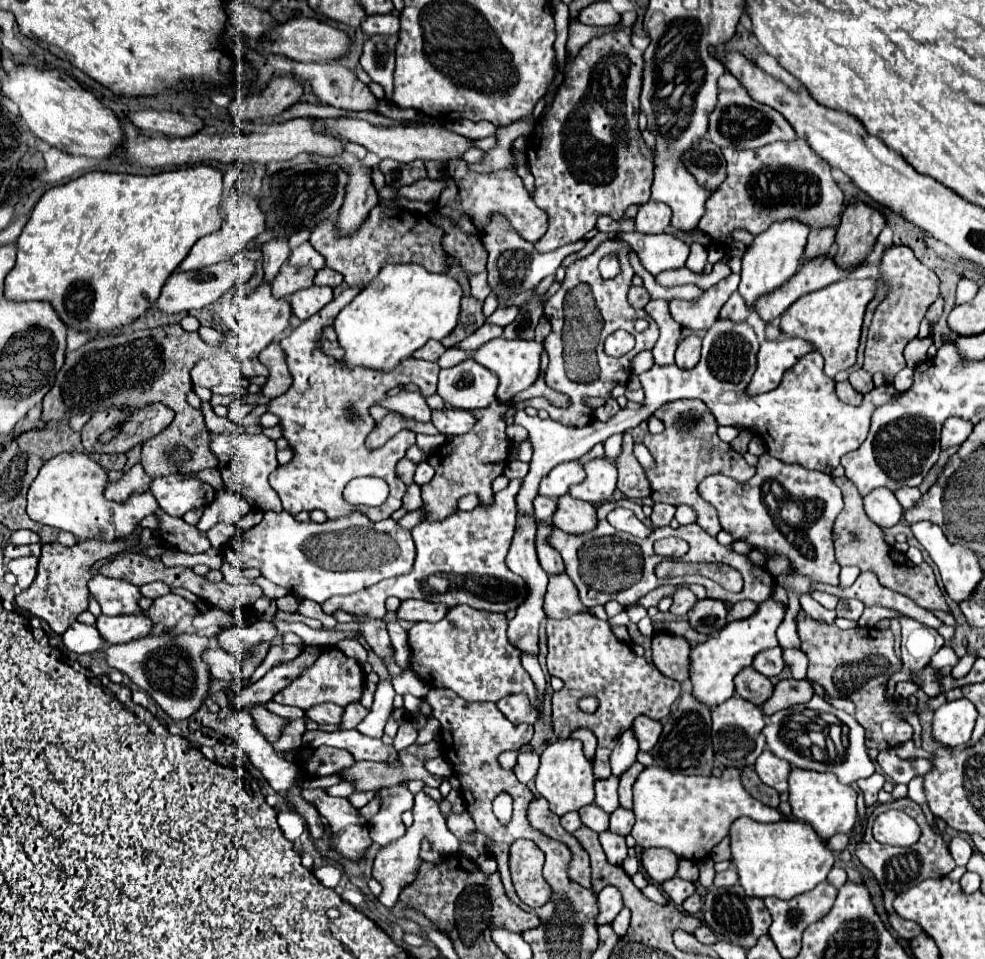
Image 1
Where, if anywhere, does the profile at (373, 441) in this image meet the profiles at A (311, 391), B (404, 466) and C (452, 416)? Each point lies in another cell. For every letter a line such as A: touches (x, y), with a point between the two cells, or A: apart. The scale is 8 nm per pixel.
A: touches (387, 440)
B: apart
C: touches (434, 426)

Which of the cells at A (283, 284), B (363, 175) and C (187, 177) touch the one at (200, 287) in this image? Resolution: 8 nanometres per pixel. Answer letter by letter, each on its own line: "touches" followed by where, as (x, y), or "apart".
A: apart
B: apart
C: touches (162, 287)

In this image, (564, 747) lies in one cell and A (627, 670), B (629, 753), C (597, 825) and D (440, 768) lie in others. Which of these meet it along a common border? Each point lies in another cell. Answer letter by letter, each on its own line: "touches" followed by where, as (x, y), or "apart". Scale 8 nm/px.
A: touches (592, 771)
B: apart
C: touches (585, 806)
D: apart

